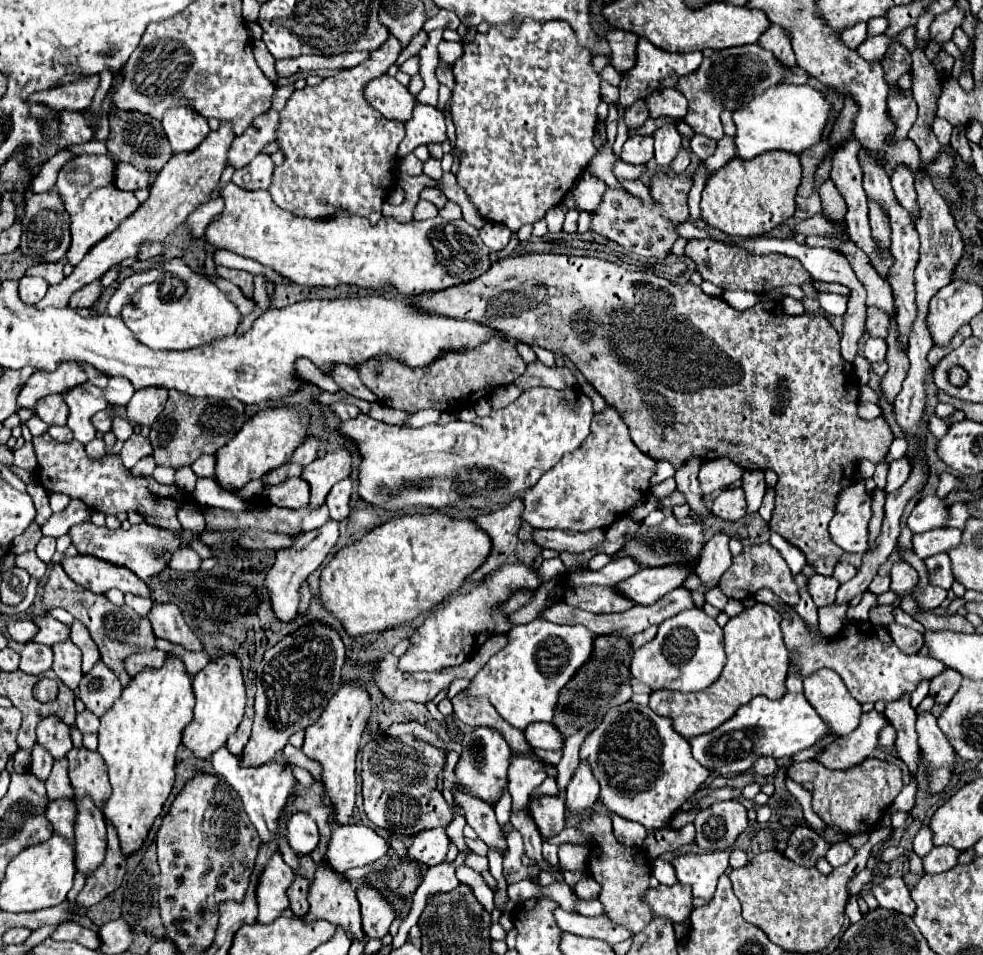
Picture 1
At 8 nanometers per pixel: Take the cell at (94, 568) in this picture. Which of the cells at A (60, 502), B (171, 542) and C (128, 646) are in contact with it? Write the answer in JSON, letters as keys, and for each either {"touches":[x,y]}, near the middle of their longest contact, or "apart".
{"A":"apart","B":{"touches":[114,563]},"C":{"touches":[78,583]}}

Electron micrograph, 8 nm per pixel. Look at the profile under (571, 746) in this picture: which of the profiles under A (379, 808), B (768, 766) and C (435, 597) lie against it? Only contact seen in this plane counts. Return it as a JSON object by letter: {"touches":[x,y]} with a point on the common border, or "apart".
{"A":"apart","B":"apart","C":"apart"}

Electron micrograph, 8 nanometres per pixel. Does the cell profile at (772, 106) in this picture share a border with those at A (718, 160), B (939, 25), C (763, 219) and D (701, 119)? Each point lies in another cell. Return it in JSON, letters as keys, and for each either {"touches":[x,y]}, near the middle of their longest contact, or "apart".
{"A":{"touches":[735,146]},"B":"apart","C":{"touches":[768,151]},"D":{"touches":[757,95]}}

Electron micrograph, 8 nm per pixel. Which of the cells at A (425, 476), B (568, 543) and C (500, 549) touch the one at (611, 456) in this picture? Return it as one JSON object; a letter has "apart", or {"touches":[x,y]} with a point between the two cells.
{"A":{"touches":[561,456]},"B":{"touches":[569,530]},"C":{"touches":[522,509]}}

